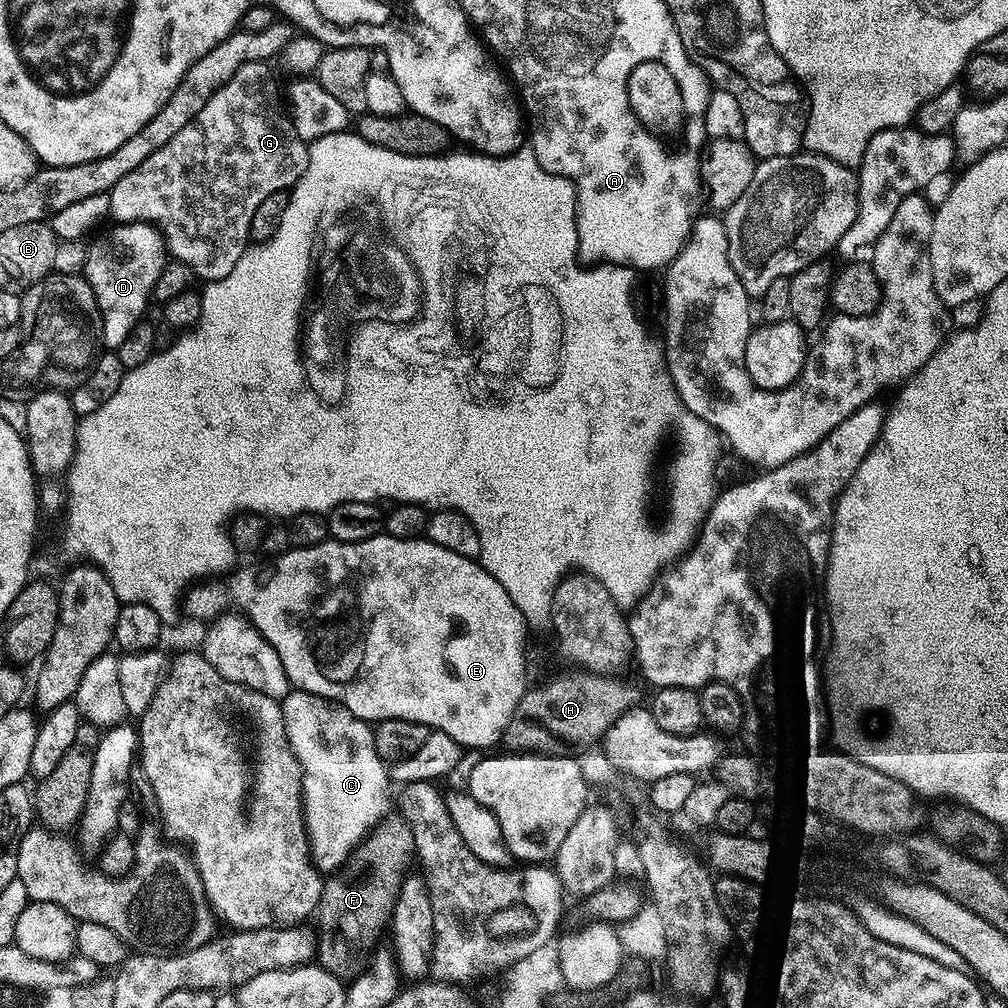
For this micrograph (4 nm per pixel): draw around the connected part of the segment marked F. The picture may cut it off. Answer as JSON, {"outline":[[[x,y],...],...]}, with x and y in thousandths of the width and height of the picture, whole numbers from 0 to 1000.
{"outline":[[[386,808],[370,819],[345,854],[321,873],[321,882],[312,906],[318,960],[342,974],[348,974],[364,960],[367,945],[386,920],[392,892],[406,868],[405,856],[410,856],[412,844],[405,816],[396,808]]]}

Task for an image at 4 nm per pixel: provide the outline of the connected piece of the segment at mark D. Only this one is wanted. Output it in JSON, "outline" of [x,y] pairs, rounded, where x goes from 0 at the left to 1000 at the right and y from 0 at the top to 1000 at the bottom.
{"outline":[[[115,220],[110,224],[108,230],[101,231],[92,242],[86,243],[81,269],[97,300],[99,335],[107,347],[121,343],[125,331],[144,316],[143,309],[152,297],[154,280],[162,272],[165,261],[163,237],[151,223]]]}

